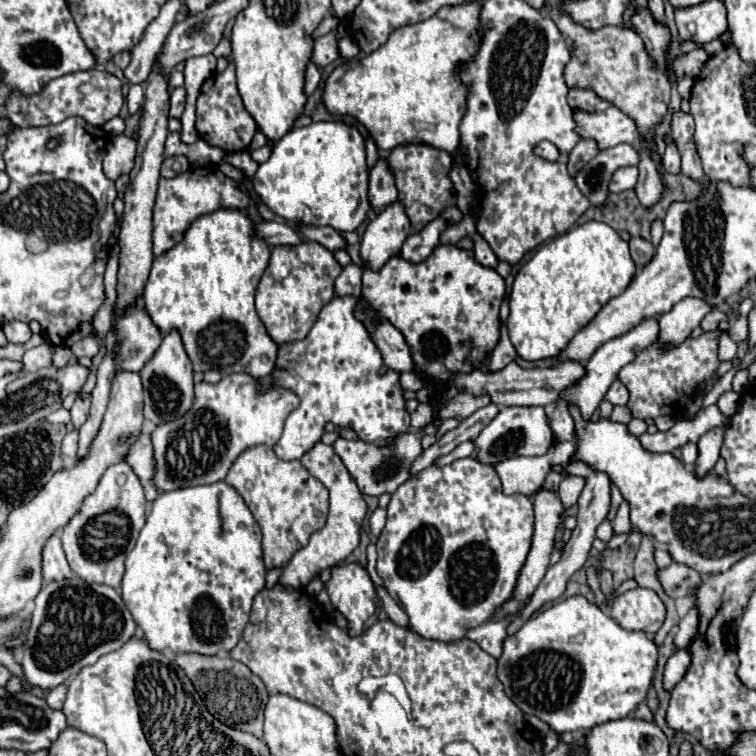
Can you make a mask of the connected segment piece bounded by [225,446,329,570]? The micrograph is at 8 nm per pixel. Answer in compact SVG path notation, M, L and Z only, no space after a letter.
M267 446L247 448L231 466L227 478L245 500L253 518L263 532L263 558L265 568L285 568L291 556L307 546L313 532L323 528L329 512L329 492L319 480L315 480L301 460L279 460L279 456Z

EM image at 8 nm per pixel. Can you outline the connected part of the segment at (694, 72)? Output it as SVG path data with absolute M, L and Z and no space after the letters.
M693 50L693 52L683 54L681 58L673 60L671 68L673 68L673 72L675 72L679 78L681 78L683 74L689 74L689 76L697 78L699 72L701 72L701 68L705 66L707 58L709 58L709 54L707 54L705 50Z

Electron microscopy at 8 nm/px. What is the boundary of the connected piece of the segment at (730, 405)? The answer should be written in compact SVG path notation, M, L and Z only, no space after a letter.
M723 392L721 396L719 396L719 400L717 400L717 408L725 414L725 416L733 416L735 412L737 412L737 408L739 408L739 394L737 392Z

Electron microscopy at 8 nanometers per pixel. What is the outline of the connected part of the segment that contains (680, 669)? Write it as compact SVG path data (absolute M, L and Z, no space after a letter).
M677 648L669 656L669 660L665 664L665 674L663 674L663 682L665 682L667 690L671 690L683 678L683 674L689 668L689 664L691 664L691 652L689 652L689 648Z

